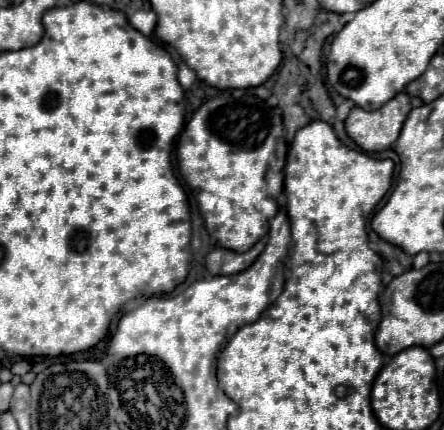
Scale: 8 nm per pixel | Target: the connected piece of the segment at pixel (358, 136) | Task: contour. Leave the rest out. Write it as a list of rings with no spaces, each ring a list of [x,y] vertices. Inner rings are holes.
[[[397,93],[391,101],[375,111],[353,107],[349,117],[345,119],[345,131],[363,151],[385,151],[399,137],[409,111],[419,107],[421,103],[423,101],[419,97]]]

